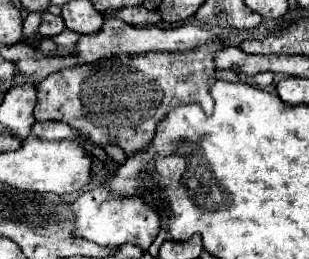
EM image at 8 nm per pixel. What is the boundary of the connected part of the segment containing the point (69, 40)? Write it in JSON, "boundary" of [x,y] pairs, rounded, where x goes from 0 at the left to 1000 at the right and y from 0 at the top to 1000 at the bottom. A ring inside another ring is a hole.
{"boundary":[[[207,116],[207,124],[194,124],[188,139],[175,139],[168,154],[175,154],[188,178],[233,185],[233,178],[252,162],[252,147],[259,147],[259,131],[246,131],[246,124],[233,124],[233,116]]]}

